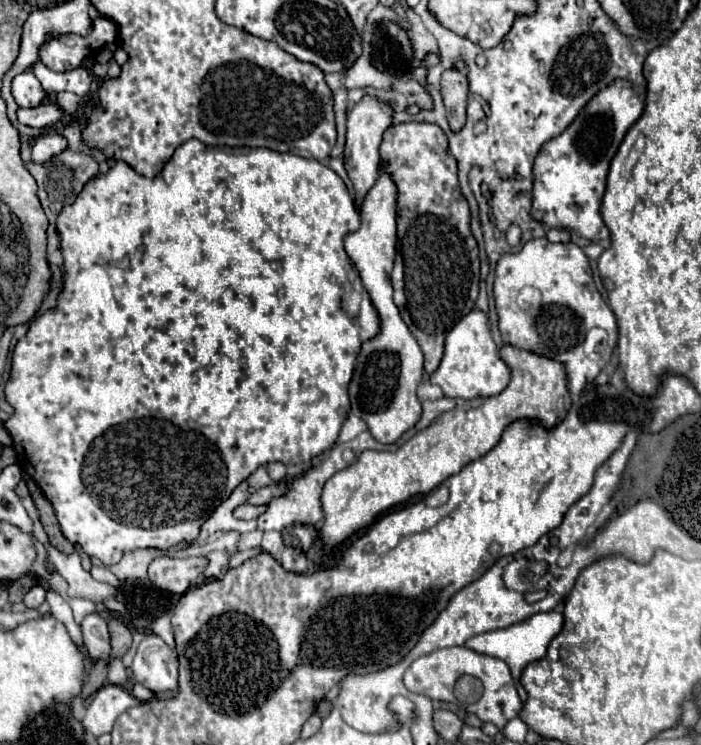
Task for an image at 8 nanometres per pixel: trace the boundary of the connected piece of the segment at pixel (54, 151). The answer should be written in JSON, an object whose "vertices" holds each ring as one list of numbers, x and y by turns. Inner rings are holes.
{"vertices":[[59,133,43,135,31,147,31,161,33,163,49,163,55,155,59,155,65,149,67,149,67,141]]}

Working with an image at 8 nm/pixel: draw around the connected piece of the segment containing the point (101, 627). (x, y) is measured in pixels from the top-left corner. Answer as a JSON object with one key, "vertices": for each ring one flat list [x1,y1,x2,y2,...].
{"vertices":[[89,613,85,615,85,619,81,621,81,631,83,631,83,641,85,647,91,655,91,659,101,659,109,655,109,631,107,631,107,623,97,615,97,613]]}

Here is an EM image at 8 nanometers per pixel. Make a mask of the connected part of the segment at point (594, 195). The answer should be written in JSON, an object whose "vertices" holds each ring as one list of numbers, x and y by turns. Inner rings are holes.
{"vertices":[[613,83,599,91,577,119,555,139,547,141,533,165,533,207,535,221,547,227,561,227,579,233,589,241,601,241,609,235,601,219,601,199,605,193,607,171,625,133,639,119,643,101,627,83]]}

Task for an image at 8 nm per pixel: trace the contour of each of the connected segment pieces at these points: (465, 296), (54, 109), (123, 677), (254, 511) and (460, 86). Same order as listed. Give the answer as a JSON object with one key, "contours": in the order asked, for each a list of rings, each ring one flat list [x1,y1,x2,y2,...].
{"contours":[[[401,123,391,125,381,143,381,159,387,161,387,169,399,189,397,197,397,257,391,273,395,291,395,305,417,339,425,355,425,371,433,373,443,359,443,341,447,331,463,319,473,307,479,293,479,249,471,233,469,205,463,197,457,181,457,161,449,153,449,143,439,125,431,123]],[[43,103,39,107,33,109,17,109,17,119,21,125,29,125,29,127,49,127,53,123,59,123,65,117,63,109,53,105,53,103]],[[113,659,109,663,109,681,113,685,125,685,127,681,127,673,125,673,125,667,121,663,121,659]],[[239,505,239,507,235,507,233,515,235,515,237,519,257,519,263,511,265,511,265,505,261,505,261,507,253,507,253,505]],[[447,69,441,77,441,95,447,109,447,121,453,131,459,131,465,123,465,107,467,107,467,89,469,79,459,69]]]}

